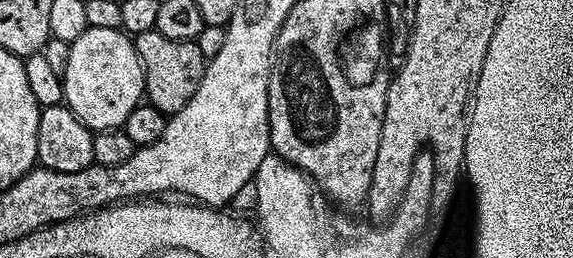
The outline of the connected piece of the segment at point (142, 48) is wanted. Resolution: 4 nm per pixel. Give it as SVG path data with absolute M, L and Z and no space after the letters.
M151 29L136 35L135 45L145 73L144 97L159 112L167 116L177 116L186 109L191 96L195 96L195 88L199 88L199 80L203 80L207 65L207 54L197 47L196 41L167 40L157 29Z

